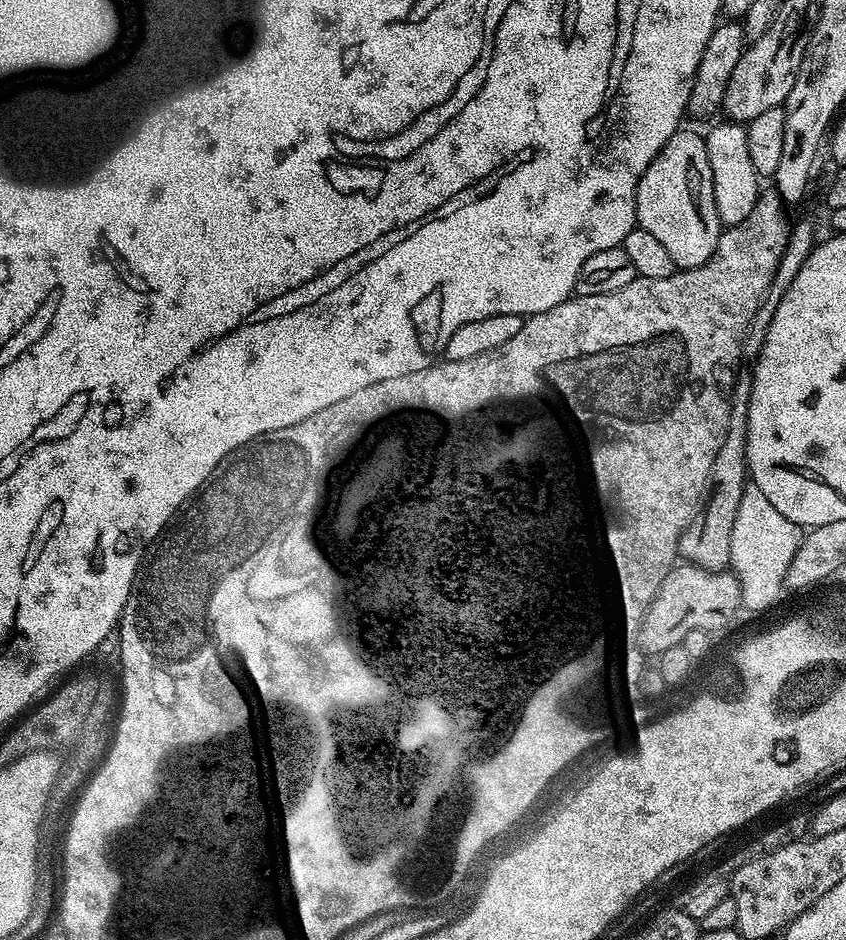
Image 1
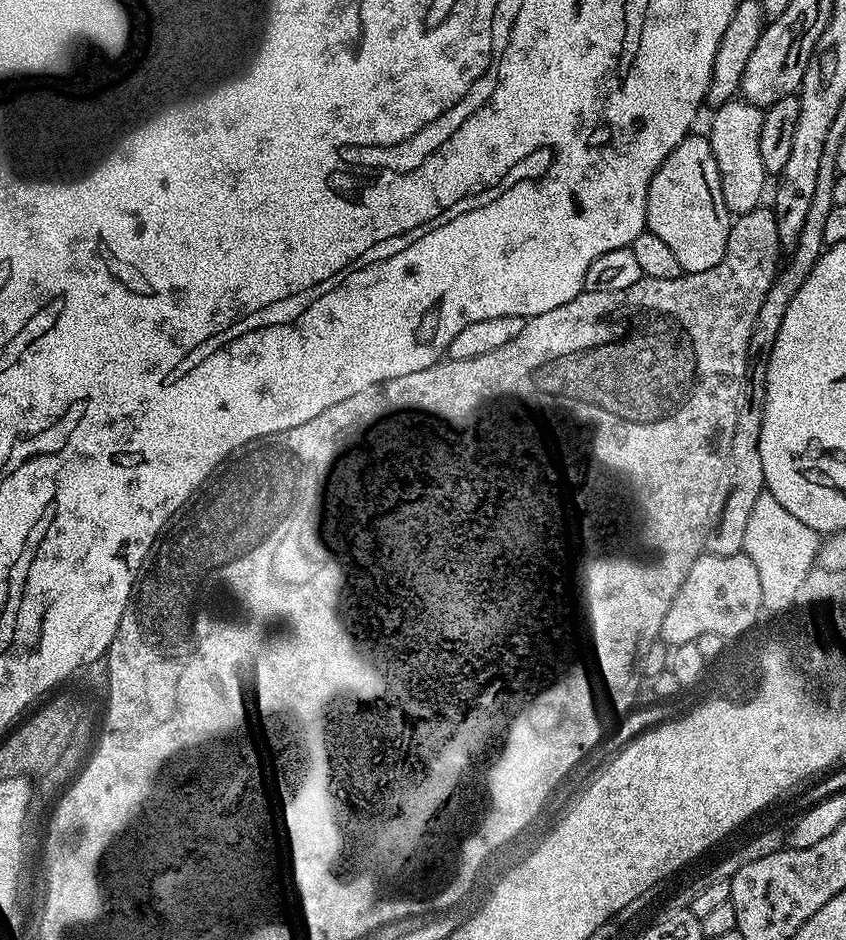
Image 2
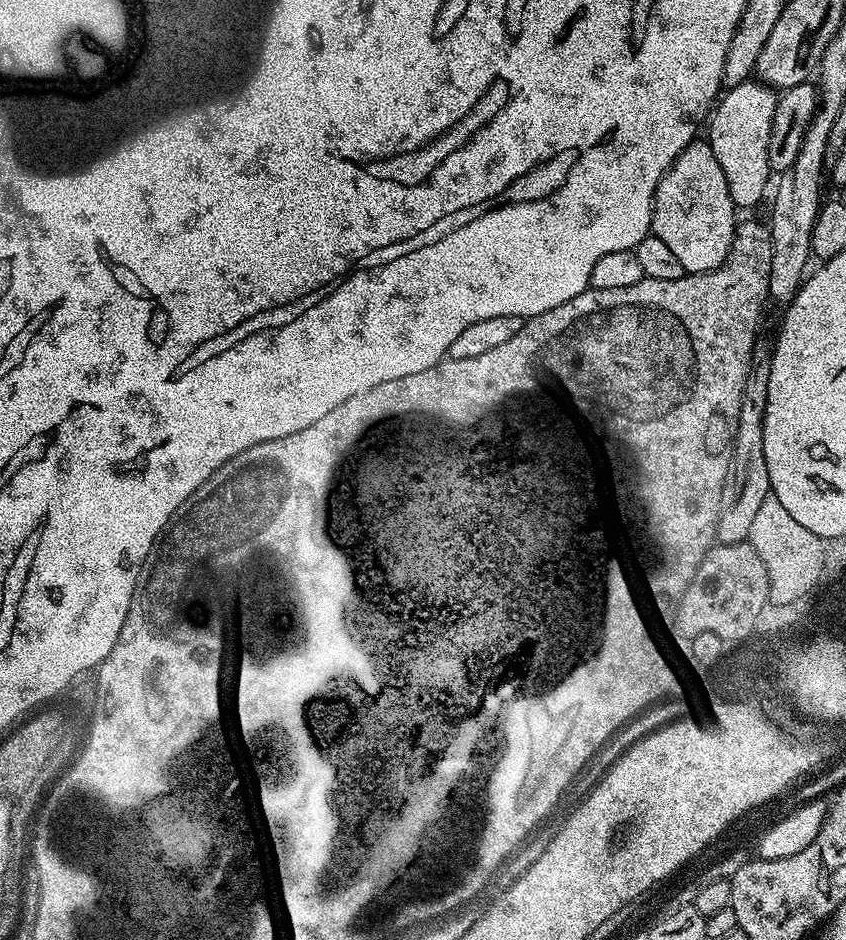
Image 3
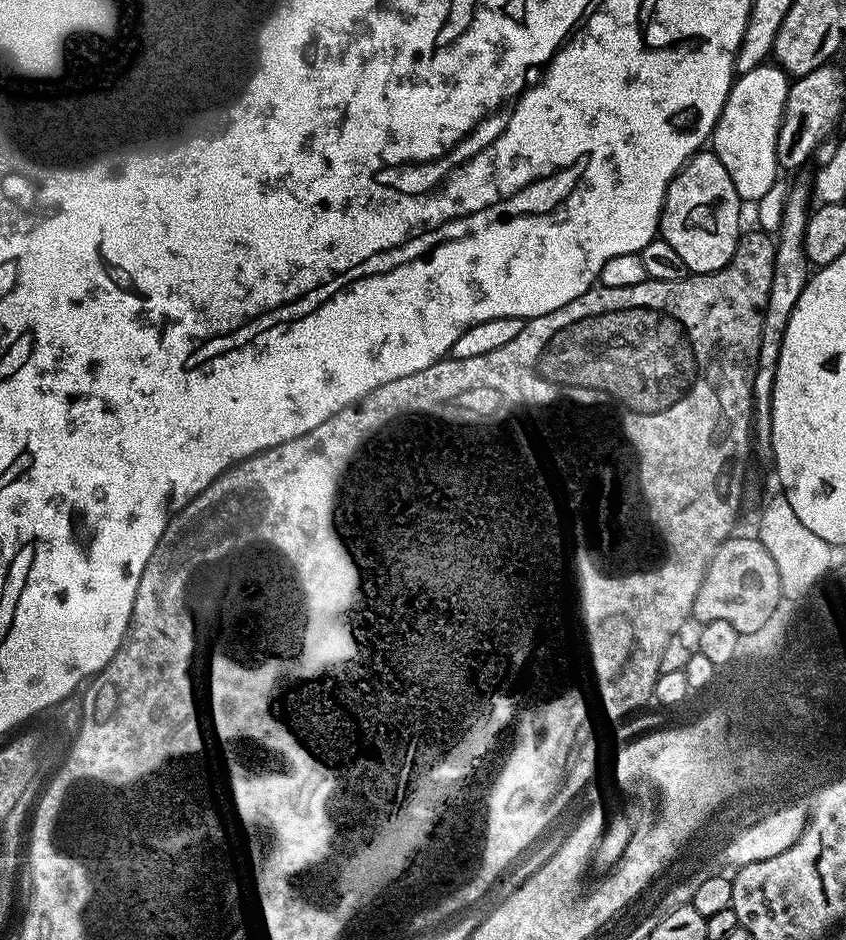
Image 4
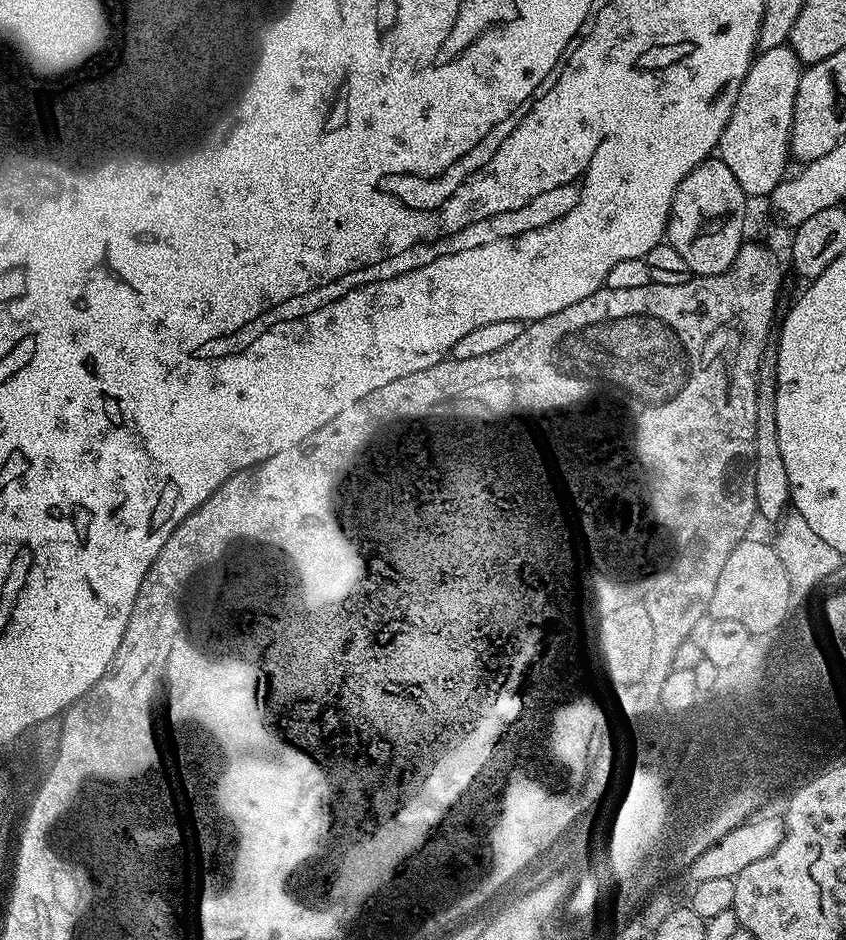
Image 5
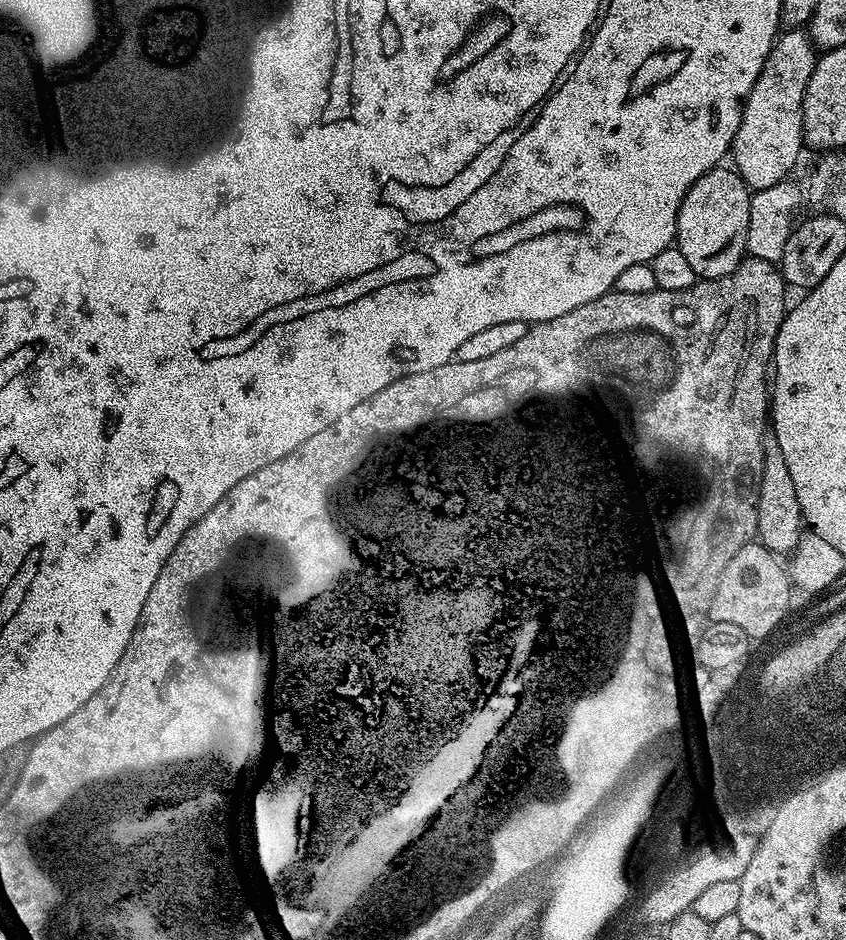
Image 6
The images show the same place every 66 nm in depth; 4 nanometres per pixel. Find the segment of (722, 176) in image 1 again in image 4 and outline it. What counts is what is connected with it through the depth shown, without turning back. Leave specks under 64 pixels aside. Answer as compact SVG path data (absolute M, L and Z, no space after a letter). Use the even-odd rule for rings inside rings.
M765 62L754 66L750 74L739 74L732 82L732 93L726 98L726 106L718 118L710 137L711 151L726 166L726 174L730 174L730 182L734 182L734 190L738 190L741 201L755 202L766 194L778 182L778 136L786 110L786 100L790 87L790 77L779 64Z

